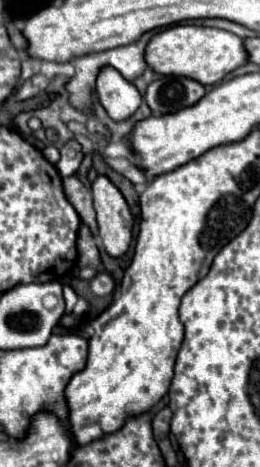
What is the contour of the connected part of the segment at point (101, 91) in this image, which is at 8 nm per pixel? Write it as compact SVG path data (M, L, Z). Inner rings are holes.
M109 65L101 67L95 81L95 89L101 105L115 121L123 121L131 117L141 105L141 95L137 87Z

